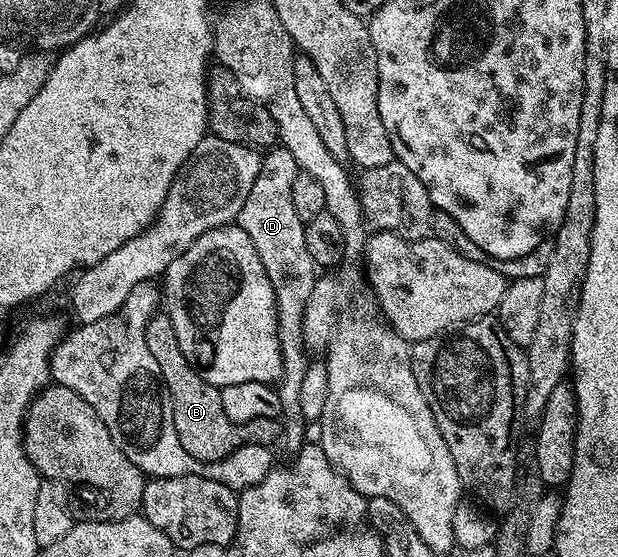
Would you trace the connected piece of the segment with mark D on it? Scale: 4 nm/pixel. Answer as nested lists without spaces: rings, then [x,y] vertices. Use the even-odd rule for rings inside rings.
[[[272,147],[261,156],[258,179],[242,203],[242,211],[236,216],[235,224],[250,235],[250,243],[266,267],[266,275],[274,287],[276,300],[276,318],[278,319],[278,343],[284,360],[284,375],[278,385],[280,400],[288,403],[299,398],[302,379],[306,375],[309,362],[304,361],[306,353],[304,343],[304,316],[306,303],[310,303],[310,291],[314,291],[318,280],[318,266],[310,259],[310,250],[306,247],[304,221],[294,212],[293,188],[294,175],[301,172],[294,155],[283,147]]]

